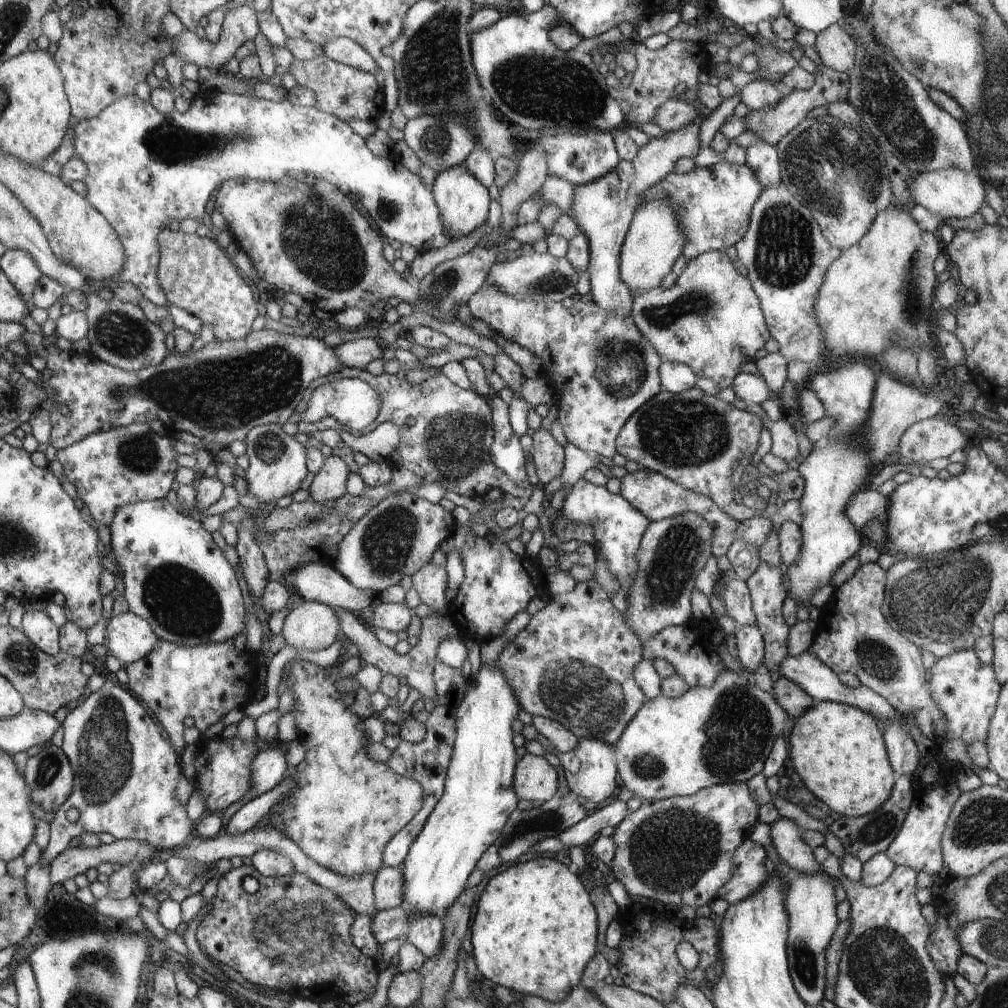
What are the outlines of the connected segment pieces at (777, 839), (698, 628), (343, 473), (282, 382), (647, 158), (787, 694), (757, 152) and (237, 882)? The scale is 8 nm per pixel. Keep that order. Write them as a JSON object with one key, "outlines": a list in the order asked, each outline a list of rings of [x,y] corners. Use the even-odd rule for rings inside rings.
{"outlines":[[[[780,817],[769,825],[773,847],[785,863],[806,874],[814,874],[818,871],[826,873],[815,861],[813,849],[802,840],[802,828],[792,819]]],[[[692,616],[686,624],[667,626],[643,646],[643,658],[646,660],[654,660],[655,658],[667,660],[675,668],[676,674],[686,681],[690,688],[709,689],[727,669],[714,645],[715,622],[714,618]]],[[[330,455],[314,475],[307,489],[312,500],[329,503],[347,493],[346,481],[351,470],[340,457]]],[[[262,327],[240,340],[210,341],[200,350],[187,353],[169,352],[155,365],[139,369],[122,369],[102,361],[91,352],[86,355],[72,352],[68,355],[56,347],[54,335],[42,333],[23,334],[23,342],[30,353],[46,360],[37,387],[45,391],[49,399],[44,399],[38,408],[49,411],[52,423],[50,444],[63,449],[87,434],[105,431],[114,427],[125,427],[133,422],[147,423],[161,420],[176,436],[185,439],[202,439],[206,442],[221,442],[227,446],[234,441],[244,441],[248,433],[260,425],[281,426],[287,422],[300,400],[292,400],[292,389],[304,390],[313,380],[344,367],[337,357],[335,347],[329,347],[320,339],[310,336],[286,336],[273,329]],[[60,404],[69,405],[70,417],[63,416],[58,409]]],[[[702,119],[670,131],[661,138],[652,137],[649,143],[639,147],[633,161],[621,160],[615,170],[601,176],[597,181],[575,186],[574,202],[566,214],[585,233],[589,246],[589,263],[586,274],[591,282],[590,296],[602,310],[612,315],[627,317],[633,309],[632,294],[621,279],[619,254],[630,228],[639,196],[652,184],[663,180],[673,170],[674,163],[683,156],[693,158],[703,150],[700,146]]],[[[780,677],[773,684],[771,693],[792,718],[800,716],[808,707],[817,702],[797,682],[786,677]]],[[[758,141],[746,149],[745,164],[754,172],[763,190],[782,183],[777,147]]],[[[241,864],[219,878],[212,906],[197,927],[196,938],[207,957],[234,968],[256,986],[298,998],[315,999],[319,1003],[350,998],[350,992],[362,992],[363,1000],[371,1000],[379,975],[378,962],[353,945],[349,928],[355,914],[331,890],[326,890],[307,876],[292,872],[279,877],[265,877],[252,865]],[[246,876],[254,876],[258,880],[260,888],[255,894],[244,891],[242,881]]]]}

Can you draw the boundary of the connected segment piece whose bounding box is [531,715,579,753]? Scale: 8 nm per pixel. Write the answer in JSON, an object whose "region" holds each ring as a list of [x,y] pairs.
{"region":[[[533,716],[532,723],[534,728],[543,739],[543,742],[554,748],[557,753],[565,753],[576,748],[579,738],[563,724],[557,720],[543,716]]]}

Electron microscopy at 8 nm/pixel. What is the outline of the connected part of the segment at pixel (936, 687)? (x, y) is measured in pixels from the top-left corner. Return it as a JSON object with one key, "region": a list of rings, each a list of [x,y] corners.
{"region":[[[964,649],[937,659],[926,674],[933,699],[947,718],[947,736],[944,742],[953,738],[963,739],[967,746],[974,741],[985,742],[1001,689],[994,667],[982,662],[974,649]]]}

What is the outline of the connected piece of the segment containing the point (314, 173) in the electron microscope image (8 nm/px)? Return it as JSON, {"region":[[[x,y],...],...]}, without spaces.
{"region":[[[217,92],[209,98],[198,98],[195,97],[191,101],[191,107],[186,112],[179,113],[174,110],[169,115],[165,115],[159,111],[155,106],[152,106],[150,102],[143,101],[137,95],[128,95],[122,97],[119,101],[114,101],[108,105],[96,118],[93,119],[79,119],[77,123],[71,122],[70,128],[67,130],[66,135],[72,135],[75,138],[75,154],[78,155],[88,166],[88,176],[83,181],[87,188],[88,193],[86,198],[98,209],[105,217],[109,220],[110,224],[117,231],[119,239],[121,240],[123,247],[126,250],[127,262],[123,267],[123,270],[117,274],[116,277],[110,279],[102,279],[105,282],[101,282],[100,288],[105,288],[108,285],[114,284],[112,282],[126,281],[132,282],[136,288],[139,288],[144,294],[144,297],[156,306],[164,307],[168,309],[168,312],[174,318],[175,326],[185,328],[188,332],[193,335],[196,332],[200,332],[203,322],[184,309],[179,309],[177,306],[169,303],[168,296],[165,291],[161,288],[158,282],[157,270],[160,266],[160,250],[157,245],[157,240],[161,230],[167,228],[167,224],[170,221],[179,220],[182,222],[184,218],[204,218],[206,216],[206,204],[208,204],[208,198],[212,196],[212,192],[224,184],[226,181],[230,181],[233,178],[248,177],[251,179],[260,180],[272,180],[272,182],[278,182],[278,180],[284,180],[284,178],[290,178],[290,180],[304,180],[304,176],[312,176],[312,180],[328,181],[330,184],[337,186],[341,191],[354,197],[359,202],[360,206],[375,225],[378,230],[381,231],[382,236],[388,240],[398,240],[402,244],[411,244],[418,252],[422,254],[424,252],[434,250],[454,241],[449,235],[445,234],[445,224],[441,222],[441,211],[437,207],[437,201],[432,198],[432,189],[428,188],[422,180],[420,180],[419,174],[412,174],[408,172],[406,168],[402,168],[398,164],[398,158],[394,162],[394,158],[390,160],[388,158],[378,158],[374,156],[373,152],[370,152],[367,147],[367,140],[360,137],[354,130],[348,125],[346,121],[342,121],[336,118],[334,115],[326,114],[325,112],[319,111],[316,107],[297,107],[296,105],[290,104],[290,101],[274,102],[266,99],[258,99],[254,97],[247,97],[246,95],[235,95],[234,93]]]}

